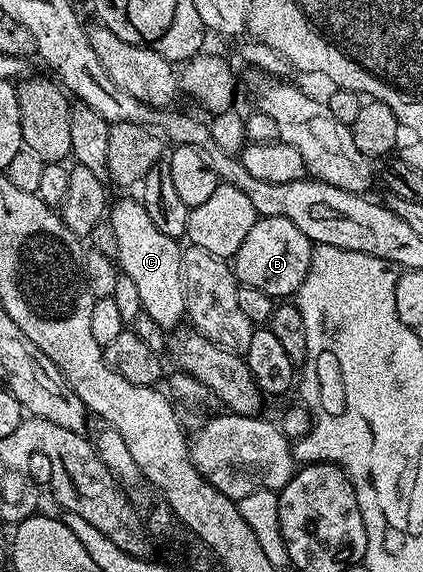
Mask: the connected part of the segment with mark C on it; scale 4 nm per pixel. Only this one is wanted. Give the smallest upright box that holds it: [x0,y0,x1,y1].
[108,198,186,329]

